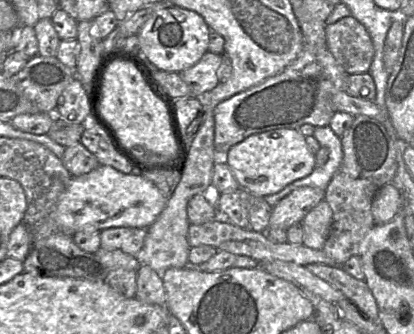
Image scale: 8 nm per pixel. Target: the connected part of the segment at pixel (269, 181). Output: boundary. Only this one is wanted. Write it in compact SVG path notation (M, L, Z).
M278 128L252 134L233 145L225 156L219 157L225 158L241 189L260 197L278 193L290 183L310 175L316 168L315 155L299 129Z

